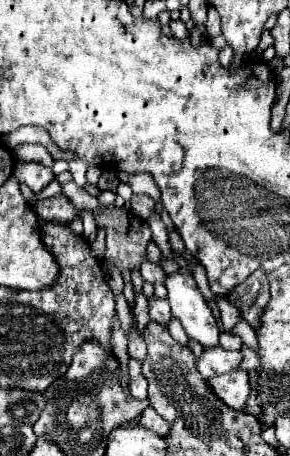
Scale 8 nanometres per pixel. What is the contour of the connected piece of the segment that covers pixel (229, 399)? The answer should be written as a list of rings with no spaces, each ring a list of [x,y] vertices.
[[[236,370],[230,374],[214,376],[208,380],[208,384],[224,404],[228,404],[234,410],[244,410],[250,398],[250,390],[252,390],[246,370]]]

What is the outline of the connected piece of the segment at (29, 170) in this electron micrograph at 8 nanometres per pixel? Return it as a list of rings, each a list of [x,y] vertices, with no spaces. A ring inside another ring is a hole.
[[[16,161],[14,165],[14,176],[24,182],[28,188],[32,188],[34,192],[40,192],[52,178],[52,170],[43,166],[41,163]]]

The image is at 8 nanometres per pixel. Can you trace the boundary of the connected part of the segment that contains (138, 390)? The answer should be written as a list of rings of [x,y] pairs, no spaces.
[[[130,358],[130,394],[138,400],[148,396],[148,382],[142,376],[142,362]]]

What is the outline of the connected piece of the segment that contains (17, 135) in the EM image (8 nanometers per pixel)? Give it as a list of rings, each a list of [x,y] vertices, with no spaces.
[[[24,126],[24,128],[18,128],[6,136],[2,136],[2,144],[8,146],[8,148],[14,148],[18,144],[24,144],[24,142],[30,142],[30,144],[42,144],[48,148],[48,152],[58,160],[58,158],[72,158],[70,152],[62,152],[48,136],[48,132],[40,126]]]

